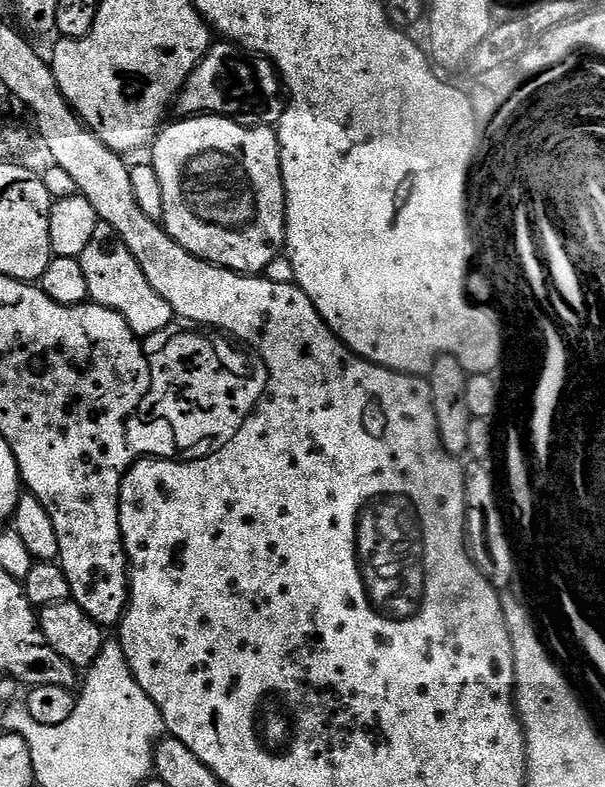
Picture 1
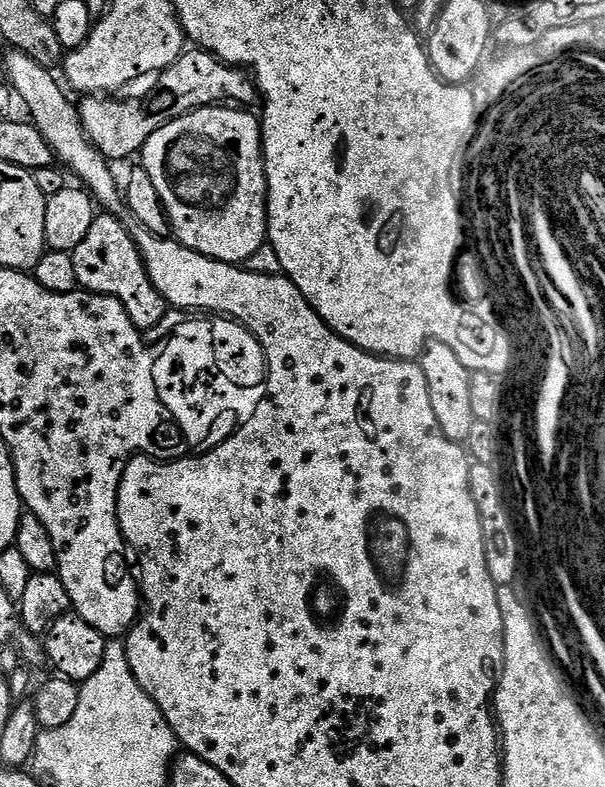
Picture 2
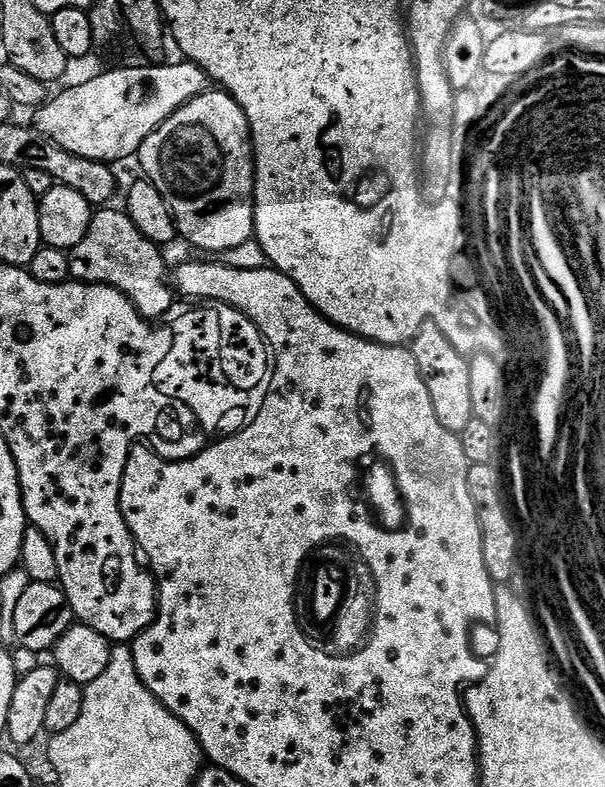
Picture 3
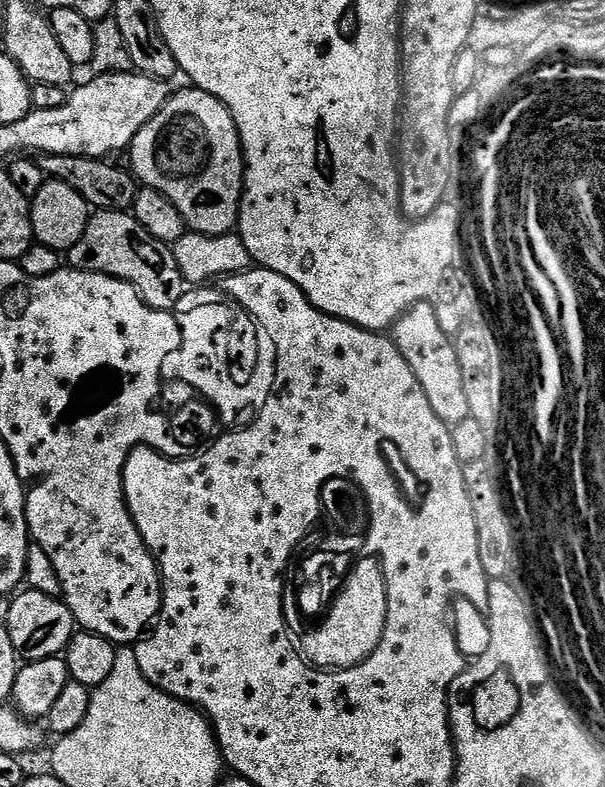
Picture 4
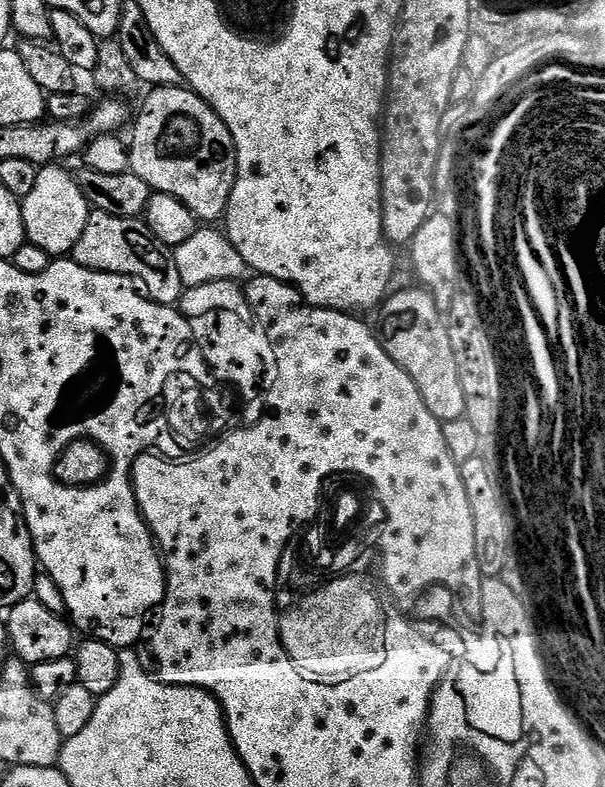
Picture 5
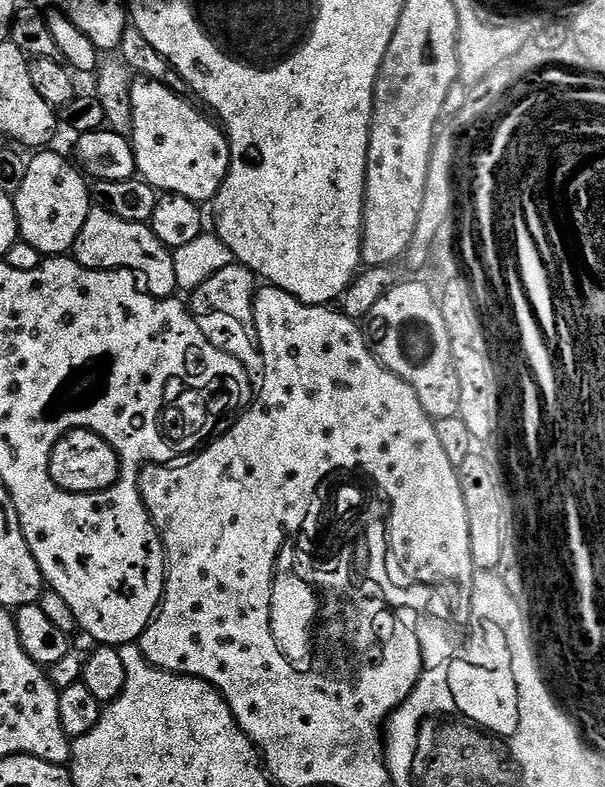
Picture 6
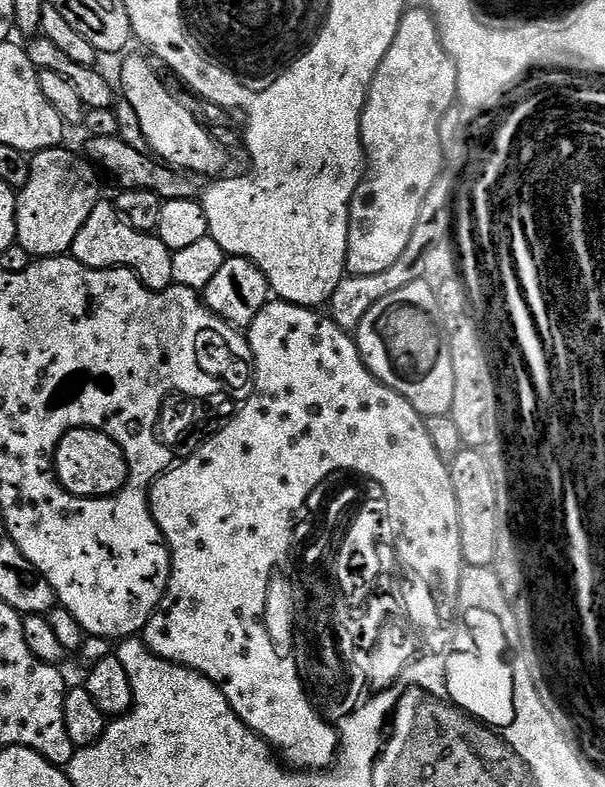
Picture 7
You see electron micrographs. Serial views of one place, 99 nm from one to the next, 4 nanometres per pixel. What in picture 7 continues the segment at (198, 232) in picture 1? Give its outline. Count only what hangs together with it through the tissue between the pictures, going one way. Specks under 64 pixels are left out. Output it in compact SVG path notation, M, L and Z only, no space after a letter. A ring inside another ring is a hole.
M127 56L123 57L125 60L120 68L118 88L119 91L120 88L124 91L121 92L123 99L130 102L134 114L138 114L138 122L142 126L142 134L146 134L149 149L165 165L173 169L185 168L188 172L208 176L204 178L219 177L223 173L220 171L224 168L225 149L216 143L215 135L198 126L198 122L194 122L192 115L181 104L174 102L174 98L170 98L166 86L158 82L154 70L150 70L145 57Z

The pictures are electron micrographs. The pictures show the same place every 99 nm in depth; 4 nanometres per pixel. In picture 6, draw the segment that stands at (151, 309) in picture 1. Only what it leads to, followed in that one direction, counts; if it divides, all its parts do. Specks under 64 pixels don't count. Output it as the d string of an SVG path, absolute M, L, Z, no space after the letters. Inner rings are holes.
M93 207L76 239L74 259L83 268L105 270L125 268L128 272L137 273L142 277L148 295L168 298L177 291L172 253L173 249L158 242L158 238L152 233L148 224L126 222L106 210Z

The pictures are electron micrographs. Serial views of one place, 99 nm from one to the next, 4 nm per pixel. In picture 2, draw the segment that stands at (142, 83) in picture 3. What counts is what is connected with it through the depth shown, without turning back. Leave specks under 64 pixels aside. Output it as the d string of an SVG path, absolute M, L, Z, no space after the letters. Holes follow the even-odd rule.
M185 50L178 59L164 72L159 73L155 81L156 89L145 100L120 100L124 98L109 98L104 94L88 94L79 101L80 121L91 142L100 153L110 162L124 160L143 149L144 144L162 126L166 126L171 120L177 120L199 108L224 106L231 102L236 106L252 106L258 100L258 89L255 79L245 69L239 66L227 64L225 60L219 60L212 52L203 50Z

